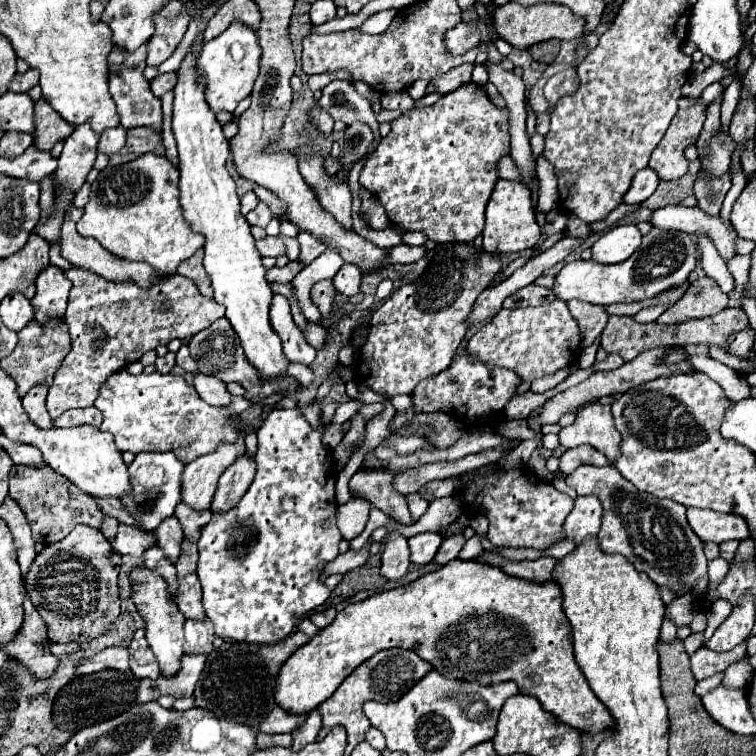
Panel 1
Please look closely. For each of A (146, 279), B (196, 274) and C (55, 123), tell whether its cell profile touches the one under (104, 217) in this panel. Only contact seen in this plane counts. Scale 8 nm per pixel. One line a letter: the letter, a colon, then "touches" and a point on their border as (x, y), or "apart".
A: touches (110, 251)
B: touches (186, 259)
C: apart

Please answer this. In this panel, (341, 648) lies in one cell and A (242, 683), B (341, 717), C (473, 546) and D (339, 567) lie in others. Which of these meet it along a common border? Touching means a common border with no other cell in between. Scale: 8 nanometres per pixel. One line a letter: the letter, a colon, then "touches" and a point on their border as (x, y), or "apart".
A: touches (281, 667)
B: touches (370, 658)
C: touches (466, 560)
D: apart

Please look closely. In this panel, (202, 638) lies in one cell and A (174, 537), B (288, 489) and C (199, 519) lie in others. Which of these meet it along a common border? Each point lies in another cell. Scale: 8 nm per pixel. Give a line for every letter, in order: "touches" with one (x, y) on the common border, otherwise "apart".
A: apart
B: touches (212, 626)
C: apart

